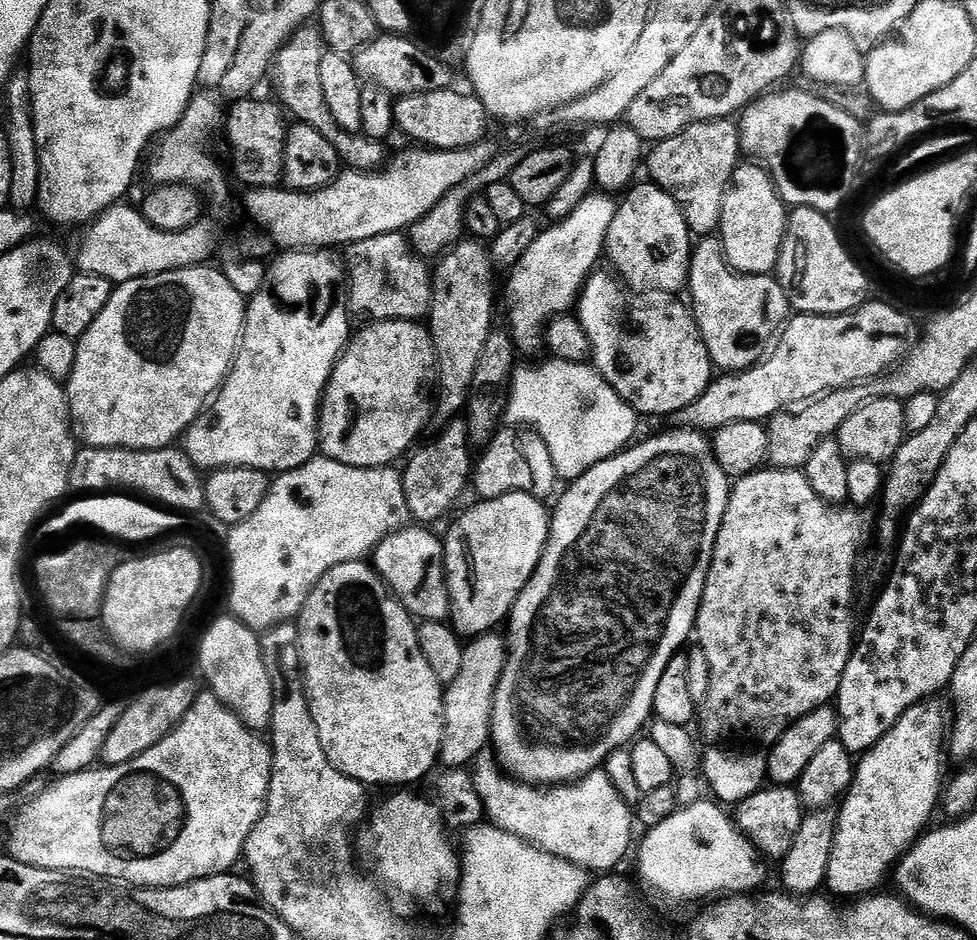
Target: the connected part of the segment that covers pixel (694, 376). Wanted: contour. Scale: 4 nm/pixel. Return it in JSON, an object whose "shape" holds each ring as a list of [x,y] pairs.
{"shape":[[[603,270],[593,272],[584,283],[578,301],[578,318],[592,347],[591,363],[600,377],[637,414],[644,415],[645,412],[648,416],[675,417],[677,412],[697,400],[714,379],[714,365],[704,345],[700,328],[696,325],[696,318],[685,305],[683,308],[680,304],[656,304],[653,308],[640,308],[632,316],[631,306],[620,293],[621,285],[615,279],[612,280],[608,280]]]}

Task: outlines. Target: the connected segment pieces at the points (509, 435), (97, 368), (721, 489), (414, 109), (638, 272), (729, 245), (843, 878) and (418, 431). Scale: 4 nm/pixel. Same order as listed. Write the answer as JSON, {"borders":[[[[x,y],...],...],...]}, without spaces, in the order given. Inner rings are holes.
{"borders":[[[[504,426],[488,447],[479,453],[470,484],[474,492],[476,488],[480,500],[502,498],[511,492],[548,498],[552,491],[557,491],[558,477],[550,458],[550,450],[546,450],[546,442],[542,442],[538,433],[519,426]]],[[[212,266],[179,268],[161,276],[143,276],[140,280],[131,280],[125,284],[115,285],[110,302],[106,302],[106,310],[94,318],[94,326],[86,330],[76,345],[74,370],[66,381],[68,394],[68,414],[72,421],[75,439],[85,448],[125,448],[126,450],[158,450],[171,448],[188,431],[190,425],[205,411],[206,405],[220,391],[228,374],[232,370],[232,362],[240,351],[240,342],[244,334],[244,318],[246,315],[246,297],[238,294],[235,284],[231,284],[227,275],[215,272]]],[[[675,431],[654,440],[641,439],[633,443],[609,460],[598,462],[598,466],[571,481],[565,487],[568,489],[559,493],[560,501],[556,504],[556,512],[554,508],[550,516],[548,541],[542,558],[530,582],[526,582],[521,590],[512,608],[512,615],[506,621],[508,632],[506,631],[504,669],[492,702],[491,747],[513,748],[516,751],[516,764],[520,767],[519,779],[523,783],[531,786],[567,786],[597,771],[603,765],[604,759],[614,754],[614,750],[631,745],[641,735],[640,727],[644,723],[647,725],[653,715],[654,690],[658,690],[662,670],[666,670],[666,662],[678,655],[683,649],[680,647],[693,635],[700,599],[714,554],[714,542],[726,514],[730,477],[718,466],[716,457],[712,454],[709,437],[705,433]]],[[[445,90],[443,92],[423,92],[422,94],[399,97],[399,99],[396,100],[396,128],[399,129],[399,131],[404,131],[410,139],[417,140],[417,142],[420,143],[417,145],[427,146],[432,150],[439,150],[441,152],[459,152],[462,148],[476,147],[477,144],[481,143],[481,141],[485,139],[484,135],[486,135],[488,132],[488,124],[490,125],[490,117],[488,111],[486,110],[486,106],[482,106],[482,102],[476,95],[469,94],[467,91],[465,91],[466,93],[456,91],[457,90]]],[[[651,182],[639,184],[629,187],[623,197],[625,200],[619,201],[604,243],[606,260],[616,267],[615,275],[632,288],[683,293],[688,286],[694,237],[688,230],[680,204],[669,192]]],[[[744,162],[737,166],[724,195],[718,229],[718,239],[728,267],[742,276],[775,273],[784,241],[784,227],[788,225],[788,213],[789,209],[776,191],[776,184],[759,164]]],[[[929,698],[910,706],[910,710],[906,710],[906,714],[898,718],[896,725],[869,752],[859,757],[852,784],[842,797],[836,817],[836,833],[830,850],[826,881],[827,891],[832,891],[833,897],[863,898],[875,893],[879,889],[876,887],[887,876],[889,879],[890,873],[899,865],[904,853],[929,827],[928,819],[935,808],[937,811],[942,800],[940,759],[946,756],[946,716],[944,720],[944,708],[938,701],[939,699]]],[[[382,320],[364,326],[357,336],[355,333],[349,339],[348,347],[340,355],[328,385],[324,387],[318,417],[319,451],[329,460],[355,468],[395,465],[395,460],[400,455],[403,457],[417,443],[415,440],[423,434],[428,424],[428,400],[424,397],[424,387],[431,376],[433,379],[436,371],[432,334],[423,323],[414,320]]]]}

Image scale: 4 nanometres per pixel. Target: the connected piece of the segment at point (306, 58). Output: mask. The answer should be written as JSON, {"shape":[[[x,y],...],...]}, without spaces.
{"shape":[[[301,26],[297,28],[294,35],[289,37],[288,43],[276,53],[274,61],[275,71],[280,71],[280,77],[276,80],[276,92],[280,95],[279,103],[289,113],[292,111],[299,123],[314,126],[314,130],[318,130],[318,134],[322,134],[322,138],[326,138],[326,142],[334,146],[341,161],[349,169],[365,174],[375,173],[378,166],[383,165],[389,159],[388,152],[384,149],[385,145],[378,140],[369,140],[363,134],[345,132],[336,125],[332,111],[326,106],[326,100],[322,94],[322,66],[320,63],[323,57],[319,27]]]}

